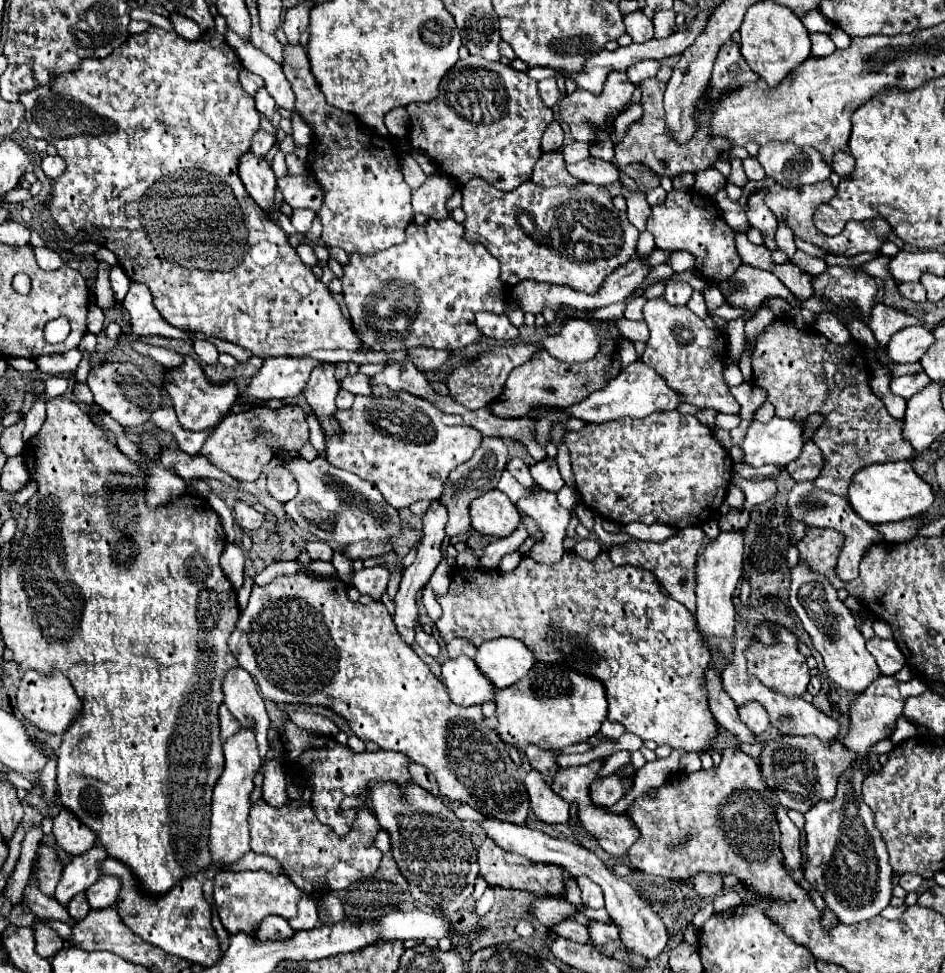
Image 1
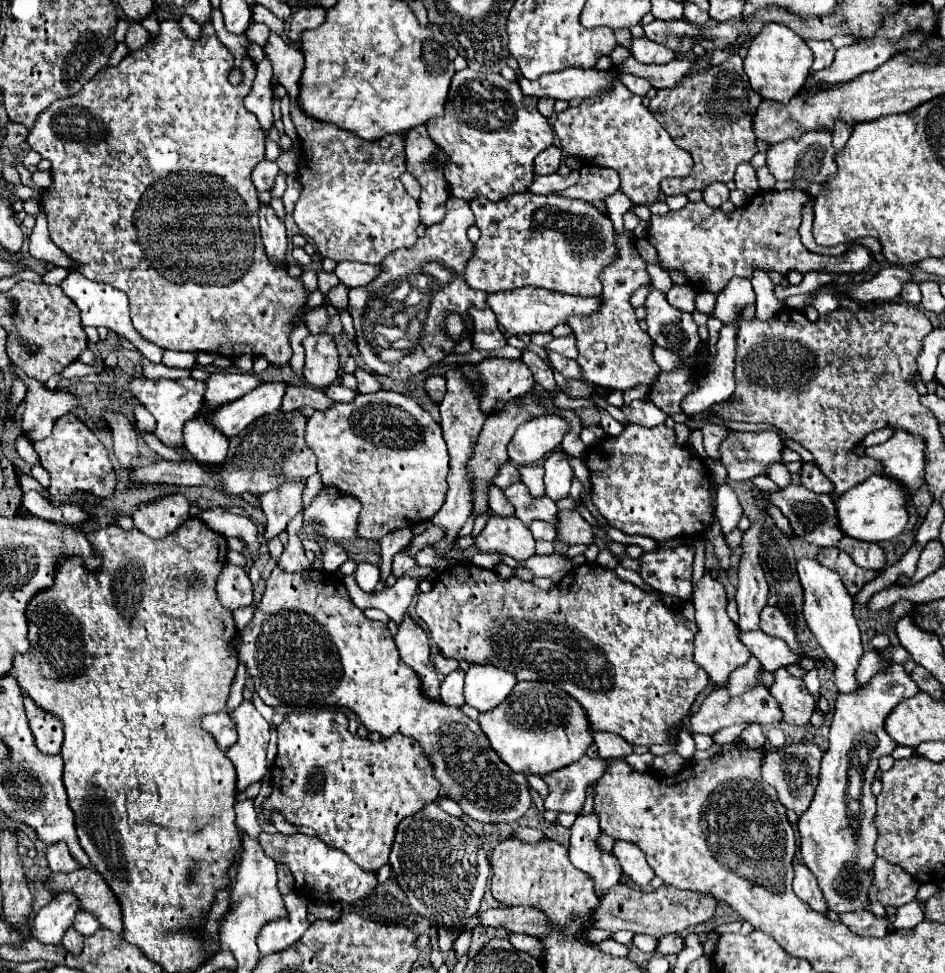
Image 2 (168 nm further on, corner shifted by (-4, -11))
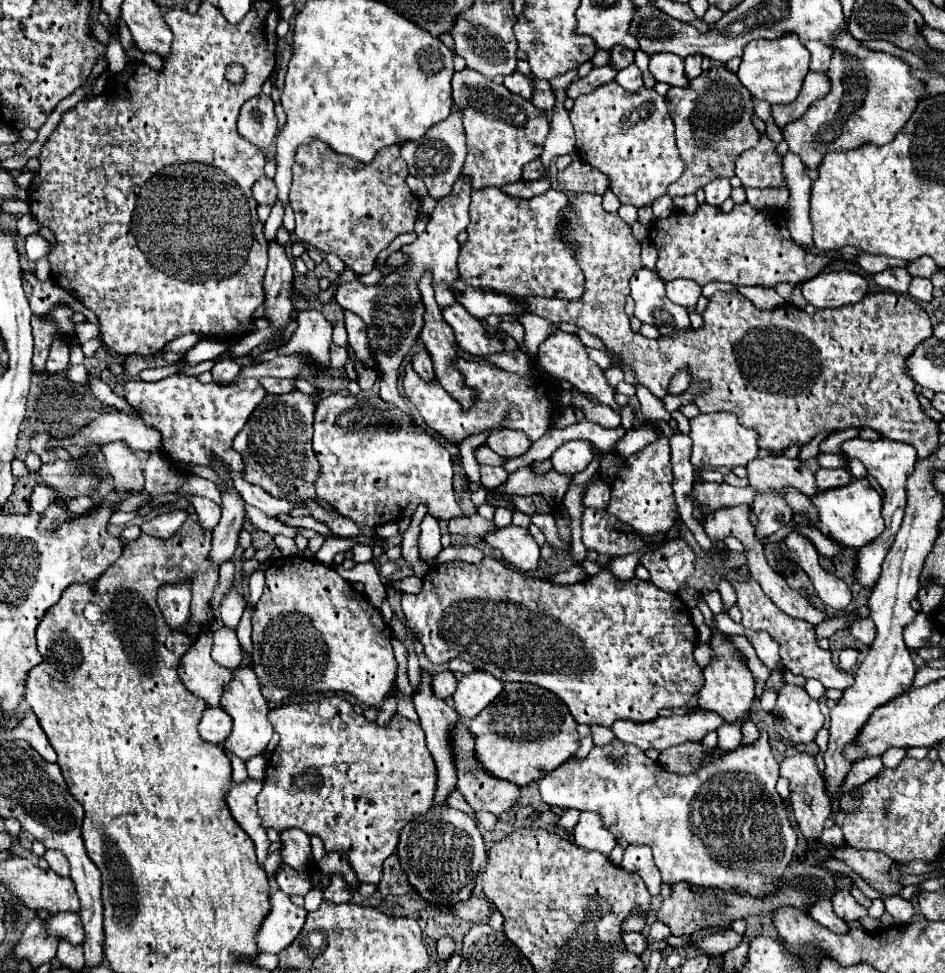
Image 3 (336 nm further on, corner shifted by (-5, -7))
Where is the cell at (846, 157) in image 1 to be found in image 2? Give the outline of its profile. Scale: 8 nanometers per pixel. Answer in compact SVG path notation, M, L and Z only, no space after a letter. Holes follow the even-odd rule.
M836 123L836 129L834 129L834 133L832 133L832 145L834 145L836 153L842 153L842 151L844 151L850 133L852 133L852 127L848 127L848 125L844 125L844 123Z

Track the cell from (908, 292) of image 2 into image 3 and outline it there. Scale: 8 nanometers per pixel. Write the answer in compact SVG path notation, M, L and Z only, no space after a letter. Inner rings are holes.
M885 269L881 273L875 273L873 275L873 281L883 287L883 289L889 289L889 291L895 291L895 293L901 293L901 295L907 295L907 289L909 289L909 273L905 269Z

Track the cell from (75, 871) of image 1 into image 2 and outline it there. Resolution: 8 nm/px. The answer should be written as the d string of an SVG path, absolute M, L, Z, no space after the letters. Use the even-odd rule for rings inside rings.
M56 893L56 897L38 911L34 919L32 937L36 937L42 943L58 945L66 929L72 925L72 919L78 913L78 909L80 899L74 893Z

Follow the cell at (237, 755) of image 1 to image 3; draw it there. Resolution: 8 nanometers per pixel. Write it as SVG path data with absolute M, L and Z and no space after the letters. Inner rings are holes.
M251 667L233 669L233 679L227 683L227 687L223 689L223 695L221 695L221 707L233 717L233 733L225 741L225 747L229 751L233 751L237 757L241 757L243 761L247 761L249 757L261 755L273 735L273 727L269 725L269 719L267 719L269 707L267 707L265 697L261 695L259 679Z

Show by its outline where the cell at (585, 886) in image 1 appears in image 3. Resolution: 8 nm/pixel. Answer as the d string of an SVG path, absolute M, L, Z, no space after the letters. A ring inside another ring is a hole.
M583 811L579 817L577 827L573 829L575 841L583 849L595 849L605 855L611 853L611 849L617 845L615 837L605 829L601 815L595 811Z

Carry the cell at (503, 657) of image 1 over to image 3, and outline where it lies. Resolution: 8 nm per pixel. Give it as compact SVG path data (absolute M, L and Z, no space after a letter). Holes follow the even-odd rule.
M477 669L469 675L463 675L451 697L455 701L455 713L467 721L477 717L501 693L501 689L503 683L493 679L491 673Z

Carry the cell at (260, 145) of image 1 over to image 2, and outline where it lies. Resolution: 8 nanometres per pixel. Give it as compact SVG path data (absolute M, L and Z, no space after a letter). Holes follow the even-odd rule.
M262 159L262 161L254 167L254 171L252 171L252 181L254 181L258 193L270 189L270 187L274 185L276 175L278 175L278 165L276 165L276 161Z

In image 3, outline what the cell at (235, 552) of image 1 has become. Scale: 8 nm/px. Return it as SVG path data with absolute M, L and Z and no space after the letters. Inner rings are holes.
M231 587L231 591L225 595L223 599L223 605L221 605L221 619L225 623L225 627L229 629L237 629L237 623L241 619L241 613L245 609L245 597L239 595L235 591L235 587Z

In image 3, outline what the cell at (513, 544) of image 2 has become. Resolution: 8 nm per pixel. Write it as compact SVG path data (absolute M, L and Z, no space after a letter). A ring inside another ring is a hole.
M509 525L487 535L485 543L499 549L503 561L521 573L533 573L539 567L539 545L531 537L529 529Z

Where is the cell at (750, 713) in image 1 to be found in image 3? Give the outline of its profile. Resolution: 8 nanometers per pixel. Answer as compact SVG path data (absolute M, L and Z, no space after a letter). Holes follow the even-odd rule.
M747 721L743 727L741 727L741 733L743 733L743 743L755 743L759 739L759 729L753 721Z

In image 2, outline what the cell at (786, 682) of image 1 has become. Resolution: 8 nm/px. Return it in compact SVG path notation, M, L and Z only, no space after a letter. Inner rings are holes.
M786 667L774 671L774 683L770 687L770 693L780 703L786 723L792 725L810 723L810 715L816 709L816 701L808 693L804 681L794 677Z

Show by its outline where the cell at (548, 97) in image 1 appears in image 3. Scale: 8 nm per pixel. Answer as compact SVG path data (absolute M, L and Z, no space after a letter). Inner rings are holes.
M533 81L533 89L535 91L531 97L531 103L541 111L551 111L555 105L555 97L553 97L549 81Z

